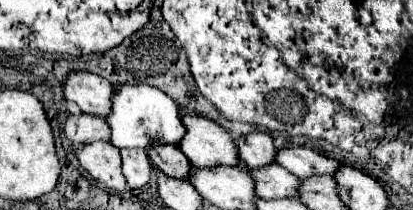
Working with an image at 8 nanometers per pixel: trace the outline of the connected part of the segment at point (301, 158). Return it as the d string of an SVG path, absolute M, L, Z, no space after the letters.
M298 145L278 149L274 161L300 179L306 179L312 175L322 175L322 173L332 175L334 169L340 167L338 161L328 159L328 157L308 149L308 147L298 147Z

